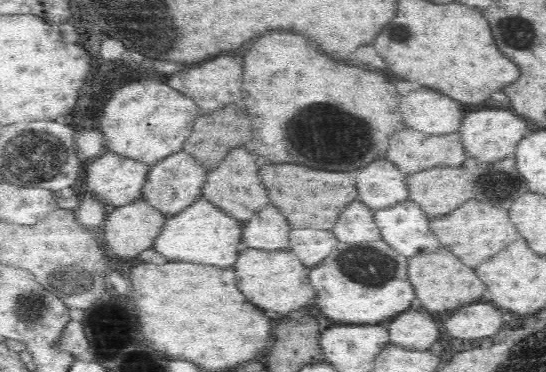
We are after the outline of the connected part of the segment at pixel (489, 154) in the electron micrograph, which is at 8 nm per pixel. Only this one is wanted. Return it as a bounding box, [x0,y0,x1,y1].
[459,109,529,163]

